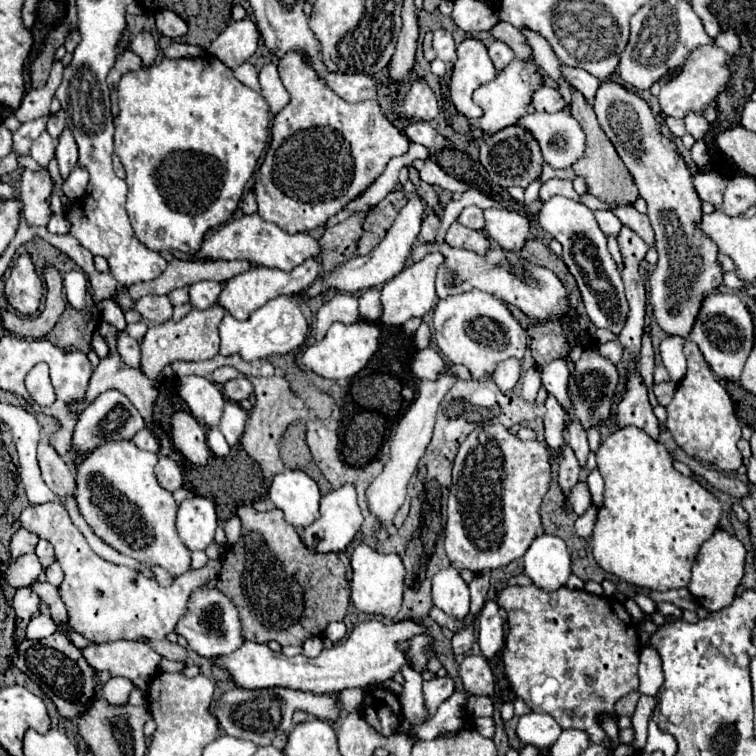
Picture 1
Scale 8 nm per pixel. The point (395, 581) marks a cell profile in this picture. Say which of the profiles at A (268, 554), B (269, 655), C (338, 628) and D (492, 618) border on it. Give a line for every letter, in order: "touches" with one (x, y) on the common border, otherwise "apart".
A: touches (349, 594)
B: touches (384, 619)
C: apart
D: apart

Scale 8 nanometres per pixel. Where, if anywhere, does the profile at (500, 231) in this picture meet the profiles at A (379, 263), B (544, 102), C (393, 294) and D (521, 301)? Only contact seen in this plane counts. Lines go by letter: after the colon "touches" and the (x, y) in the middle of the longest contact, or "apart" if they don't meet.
A: apart
B: apart
C: apart
D: touches (508, 249)

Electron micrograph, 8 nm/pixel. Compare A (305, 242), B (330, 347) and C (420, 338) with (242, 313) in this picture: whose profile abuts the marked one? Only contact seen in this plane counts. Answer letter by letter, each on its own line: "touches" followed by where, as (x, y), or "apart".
A: touches (286, 270)
B: apart
C: apart

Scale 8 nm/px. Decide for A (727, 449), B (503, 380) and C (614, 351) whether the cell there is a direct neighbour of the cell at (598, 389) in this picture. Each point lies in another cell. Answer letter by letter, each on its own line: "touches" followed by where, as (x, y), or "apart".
A: apart
B: apart
C: touches (604, 357)

